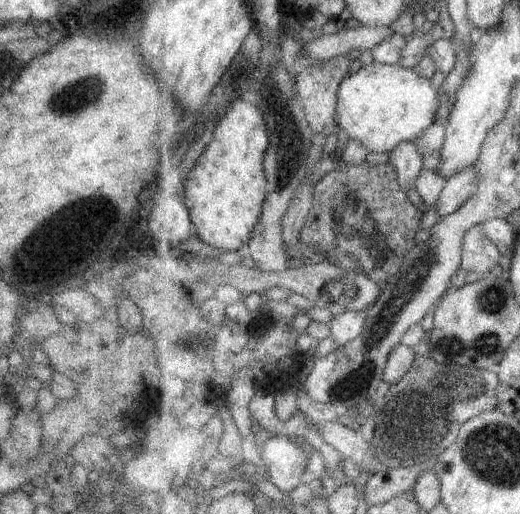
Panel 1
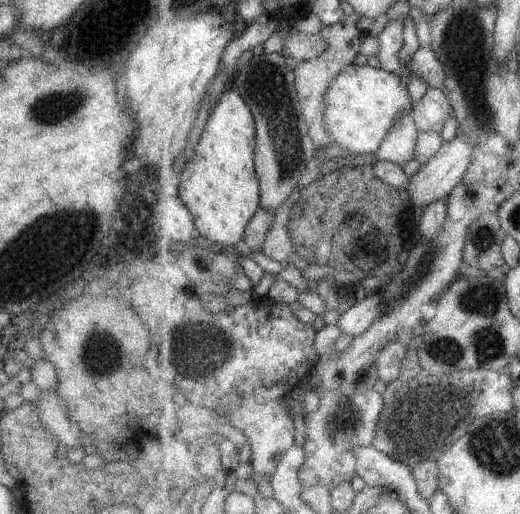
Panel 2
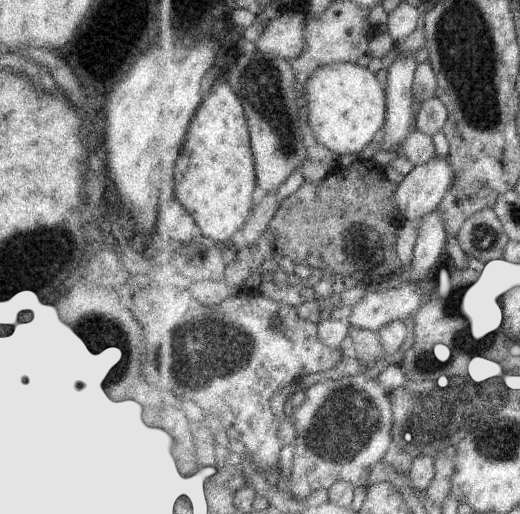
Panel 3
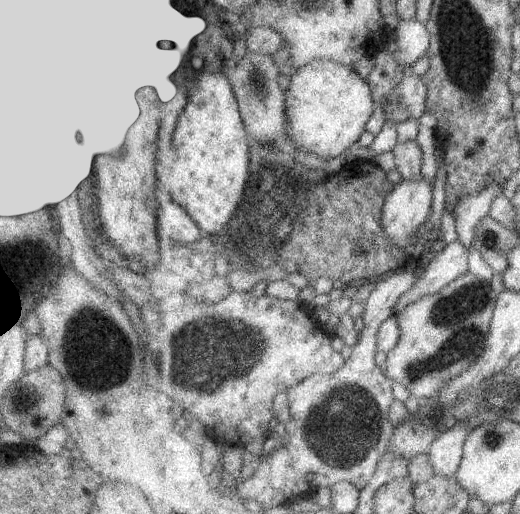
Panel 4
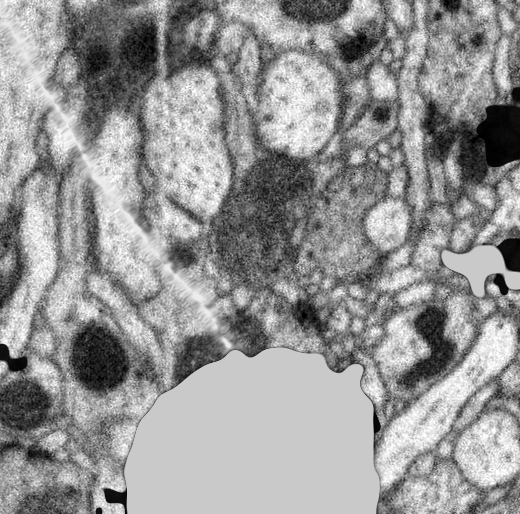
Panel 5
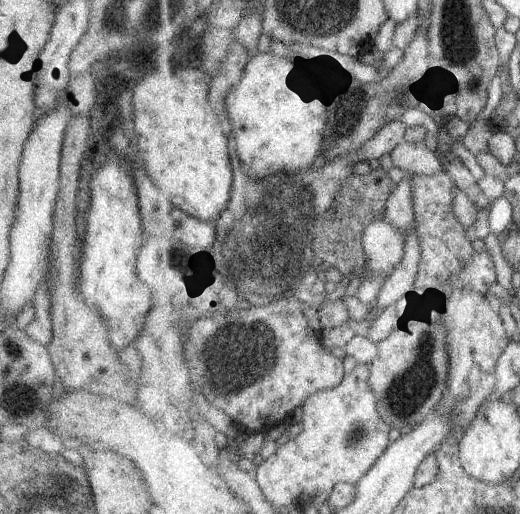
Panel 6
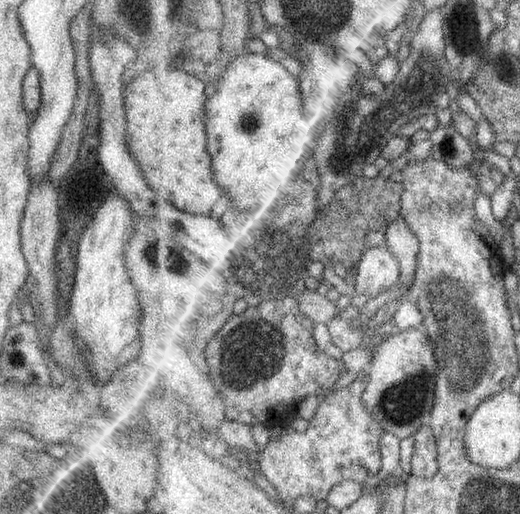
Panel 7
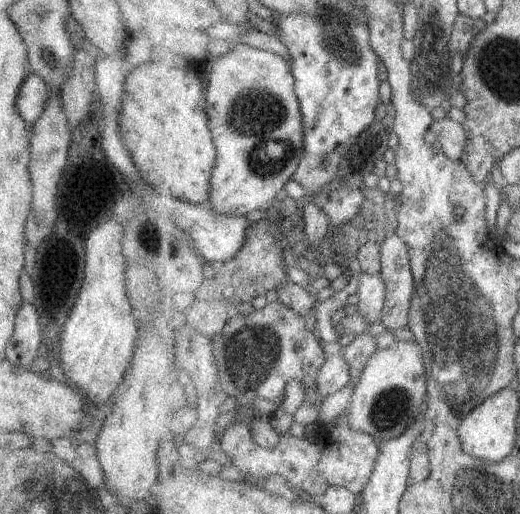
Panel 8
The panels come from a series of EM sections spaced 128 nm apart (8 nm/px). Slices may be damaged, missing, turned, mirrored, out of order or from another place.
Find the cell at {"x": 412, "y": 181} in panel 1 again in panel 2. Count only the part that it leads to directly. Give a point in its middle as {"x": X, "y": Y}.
{"x": 401, "y": 146}

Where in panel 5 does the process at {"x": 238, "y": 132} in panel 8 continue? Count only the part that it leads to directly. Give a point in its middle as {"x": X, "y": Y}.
{"x": 302, "y": 100}

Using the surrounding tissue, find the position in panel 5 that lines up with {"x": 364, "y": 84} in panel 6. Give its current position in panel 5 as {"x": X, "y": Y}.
{"x": 361, "y": 79}

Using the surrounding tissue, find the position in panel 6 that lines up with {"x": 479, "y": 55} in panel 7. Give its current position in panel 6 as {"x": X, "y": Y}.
{"x": 476, "y": 58}

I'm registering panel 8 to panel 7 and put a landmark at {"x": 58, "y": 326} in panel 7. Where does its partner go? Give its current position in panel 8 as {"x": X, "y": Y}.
{"x": 61, "y": 323}

